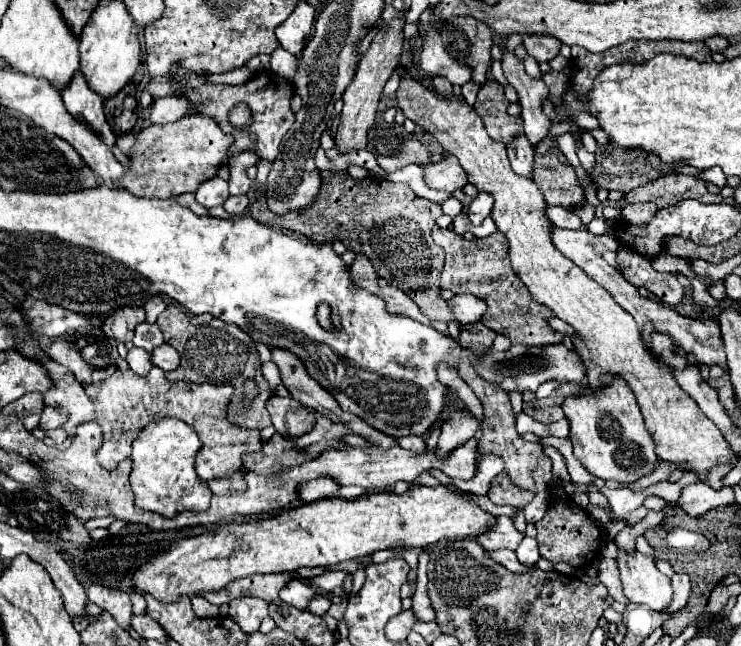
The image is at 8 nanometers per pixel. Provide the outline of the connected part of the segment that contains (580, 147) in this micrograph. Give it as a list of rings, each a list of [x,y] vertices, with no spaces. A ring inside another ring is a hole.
[[[581,139],[576,142],[576,153],[577,156],[583,166],[583,168],[587,172],[593,172],[593,168],[595,167],[596,160],[594,154],[589,153],[587,150],[584,149],[584,145],[581,142]]]

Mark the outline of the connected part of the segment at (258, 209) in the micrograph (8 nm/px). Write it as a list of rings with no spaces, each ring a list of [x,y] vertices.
[[[327,170],[321,172],[321,180],[323,184],[315,202],[303,210],[291,210],[283,216],[275,216],[267,208],[267,196],[261,194],[249,206],[249,214],[259,222],[299,232],[315,242],[341,240],[347,250],[367,256],[379,278],[387,280],[391,286],[407,288],[407,296],[417,302],[427,318],[447,324],[455,320],[451,308],[439,296],[443,248],[431,240],[431,228],[443,214],[441,206],[419,198],[407,184],[395,184],[385,178],[355,180],[345,170]]]

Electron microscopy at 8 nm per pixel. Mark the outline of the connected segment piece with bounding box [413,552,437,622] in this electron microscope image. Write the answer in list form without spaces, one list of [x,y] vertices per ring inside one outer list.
[[[423,552],[419,556],[417,582],[415,582],[415,592],[413,592],[413,610],[421,622],[436,620],[437,616],[435,610],[431,608],[429,594],[427,594],[427,562],[429,562],[429,556],[427,556],[427,552]]]

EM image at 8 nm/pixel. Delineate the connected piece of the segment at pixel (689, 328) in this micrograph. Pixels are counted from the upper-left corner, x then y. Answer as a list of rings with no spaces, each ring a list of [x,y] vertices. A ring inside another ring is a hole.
[[[553,228],[553,242],[555,242],[555,248],[561,250],[561,254],[565,254],[567,258],[571,258],[579,268],[583,268],[597,284],[601,284],[609,294],[611,298],[625,310],[629,312],[635,322],[639,326],[643,326],[645,322],[653,322],[655,330],[659,330],[661,334],[667,334],[677,346],[681,346],[689,356],[695,356],[701,364],[707,364],[707,366],[721,366],[725,368],[725,352],[723,352],[723,342],[721,342],[721,334],[719,334],[719,322],[715,318],[691,318],[691,316],[683,316],[679,314],[677,310],[661,304],[661,302],[655,302],[655,300],[649,300],[649,298],[643,298],[635,286],[631,286],[623,274],[615,268],[611,268],[605,260],[603,260],[603,252],[607,250],[617,250],[617,238],[611,238],[611,236],[597,236],[597,234],[591,234],[589,230],[561,230],[561,228]]]

